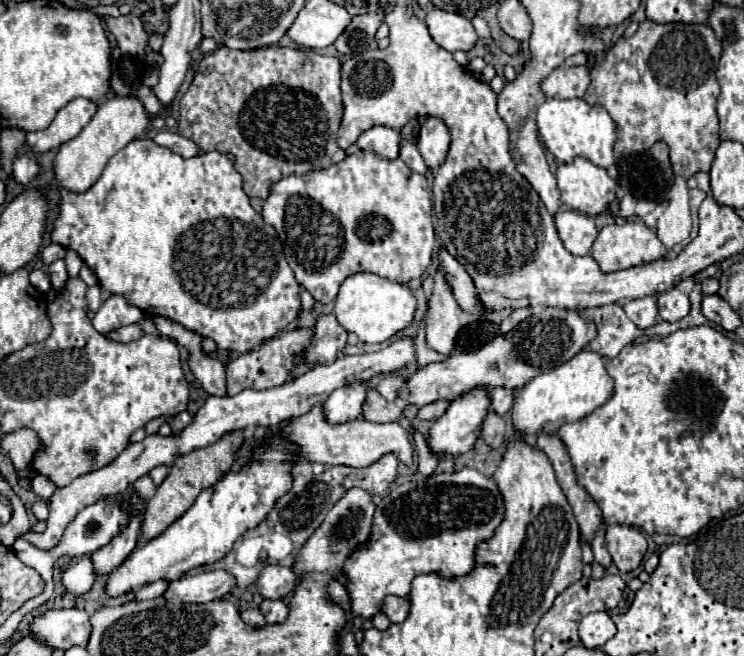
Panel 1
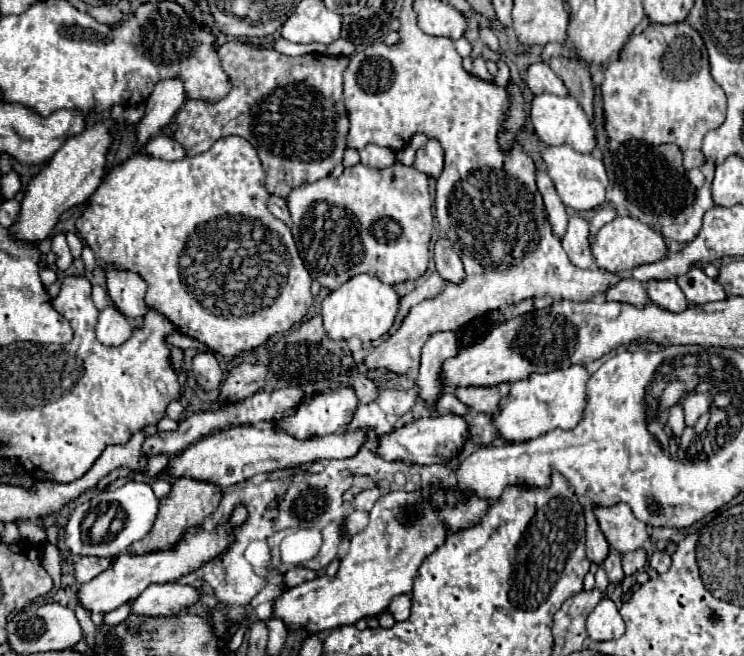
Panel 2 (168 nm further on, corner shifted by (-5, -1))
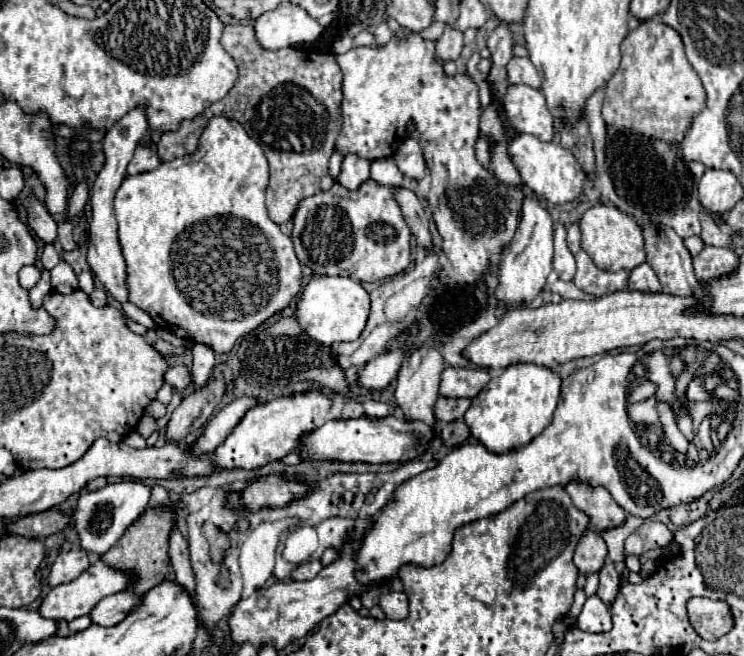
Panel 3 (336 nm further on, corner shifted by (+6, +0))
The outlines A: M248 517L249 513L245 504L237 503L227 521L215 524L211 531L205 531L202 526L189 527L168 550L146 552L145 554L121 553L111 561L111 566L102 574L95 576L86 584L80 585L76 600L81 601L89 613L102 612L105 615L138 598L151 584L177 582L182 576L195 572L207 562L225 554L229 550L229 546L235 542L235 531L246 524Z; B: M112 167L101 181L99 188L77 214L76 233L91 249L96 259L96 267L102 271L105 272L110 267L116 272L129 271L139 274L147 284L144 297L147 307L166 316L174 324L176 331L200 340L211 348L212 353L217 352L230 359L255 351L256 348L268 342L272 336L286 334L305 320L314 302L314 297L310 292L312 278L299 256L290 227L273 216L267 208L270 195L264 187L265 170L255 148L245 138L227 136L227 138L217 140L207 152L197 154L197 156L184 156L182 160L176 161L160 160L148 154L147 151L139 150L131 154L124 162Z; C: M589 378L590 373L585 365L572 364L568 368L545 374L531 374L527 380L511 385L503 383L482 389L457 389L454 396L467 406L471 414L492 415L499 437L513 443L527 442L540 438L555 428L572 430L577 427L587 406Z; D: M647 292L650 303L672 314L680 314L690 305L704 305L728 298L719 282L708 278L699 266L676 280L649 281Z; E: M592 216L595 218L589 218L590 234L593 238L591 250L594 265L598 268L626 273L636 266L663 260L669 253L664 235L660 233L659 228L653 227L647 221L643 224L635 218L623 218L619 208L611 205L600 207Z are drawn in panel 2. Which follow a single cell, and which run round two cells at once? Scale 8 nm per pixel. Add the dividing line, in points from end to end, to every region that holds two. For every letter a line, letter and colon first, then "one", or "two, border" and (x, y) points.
A: one
B: one
C: two, border (510, 385), (508, 393), (501, 400), (498, 409), (492, 415)
D: two, border (676, 280), (676, 284), (690, 304)
E: two, border (620, 213), (605, 223), (593, 238)

